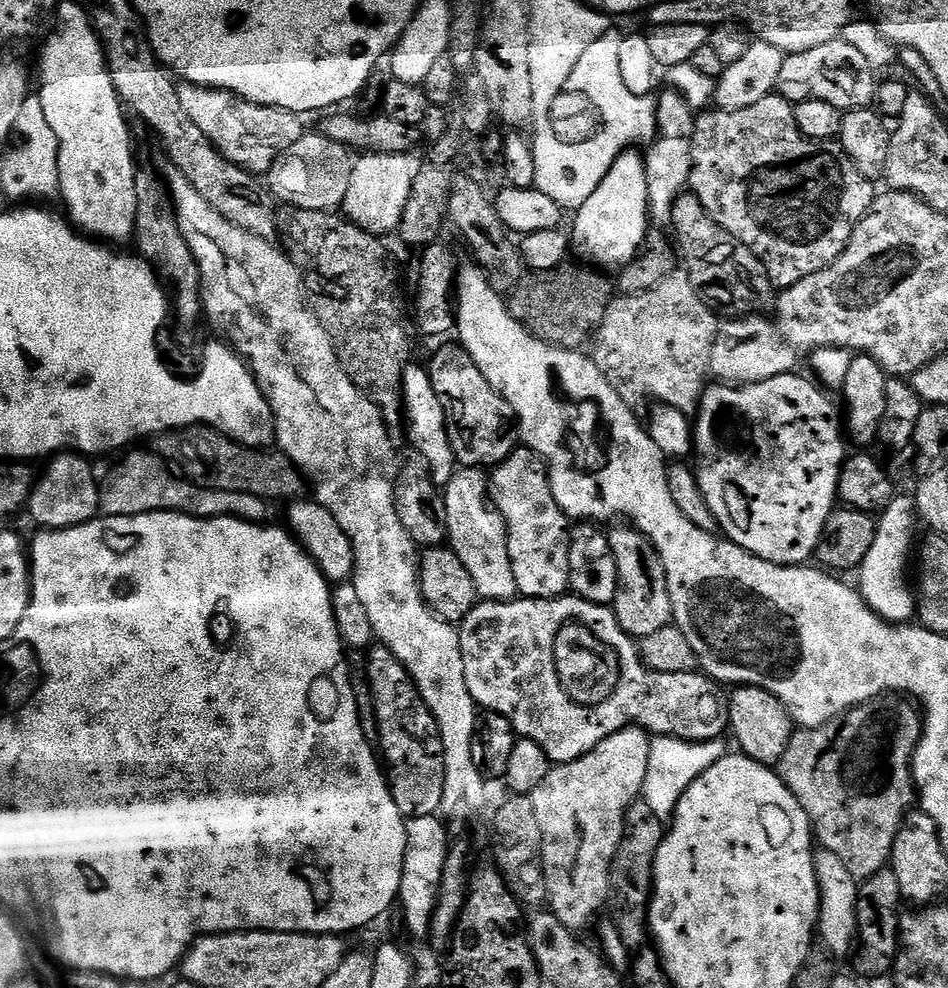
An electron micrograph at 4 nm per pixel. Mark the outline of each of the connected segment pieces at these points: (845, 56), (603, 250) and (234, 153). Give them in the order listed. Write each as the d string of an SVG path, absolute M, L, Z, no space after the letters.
M837 38L826 42L826 46L814 46L814 50L793 52L785 59L782 74L776 83L776 92L792 101L793 105L807 100L830 102L830 106L841 110L867 108L877 99L878 72L872 68L861 50L856 49L847 38Z
M626 150L622 152L607 176L585 206L575 215L576 224L572 229L573 237L580 238L574 250L584 258L589 257L593 265L611 272L621 271L636 260L645 247L650 225L649 182L645 157L640 153Z
M184 82L178 87L178 98L182 101L182 110L190 114L190 118L198 125L198 130L202 130L206 138L210 138L210 142L220 151L220 155L253 174L271 172L273 166L279 164L281 156L285 156L306 134L305 117L301 113L255 104L246 98L234 95L233 92L225 92L223 88L206 88L202 84Z

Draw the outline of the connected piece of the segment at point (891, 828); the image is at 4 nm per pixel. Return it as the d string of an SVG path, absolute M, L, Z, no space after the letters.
M885 694L851 708L831 724L797 731L778 765L788 788L808 809L819 843L821 840L820 844L825 849L844 859L859 882L889 867L900 828L917 803L918 789L912 772L912 757L916 755L923 734L921 709L911 699Z

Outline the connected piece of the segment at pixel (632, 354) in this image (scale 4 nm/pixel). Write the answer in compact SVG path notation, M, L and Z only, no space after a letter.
M691 282L674 288L662 284L650 293L617 295L606 310L600 332L595 336L594 359L613 381L641 388L646 395L653 396L653 401L669 404L689 414L695 413L700 397L705 388L709 387L708 375L714 372L714 357L718 352L716 339L722 336L720 320L712 311L713 305L697 292Z

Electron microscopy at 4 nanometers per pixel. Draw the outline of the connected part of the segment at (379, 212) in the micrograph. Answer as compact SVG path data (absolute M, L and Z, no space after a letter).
M373 152L361 155L356 160L356 169L354 170L354 180L350 186L350 194L342 205L347 219L358 225L362 230L371 232L373 236L388 238L391 232L392 235L399 233L400 224L403 223L404 215L406 214L406 204L410 202L412 181L420 173L421 161L419 159L415 160L416 158L415 155L407 152Z

